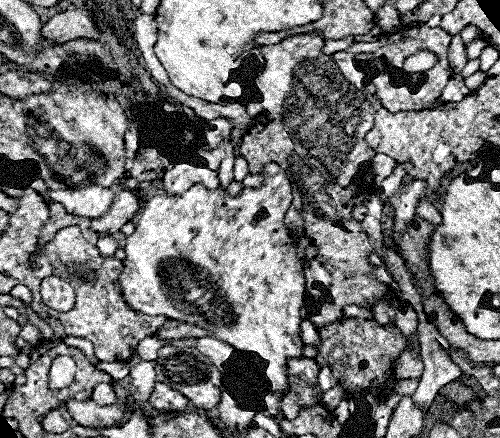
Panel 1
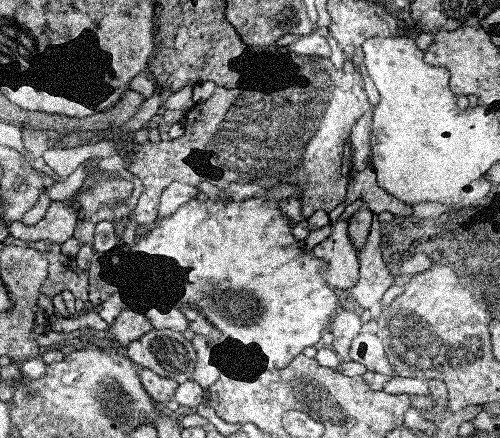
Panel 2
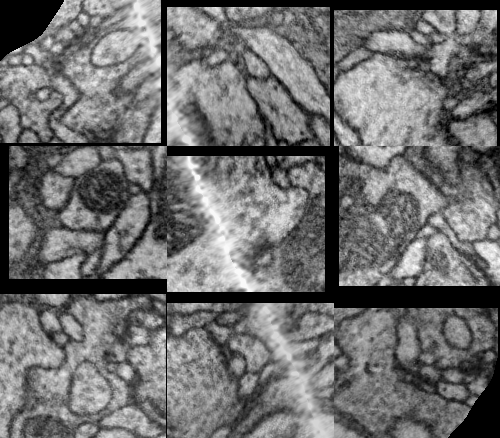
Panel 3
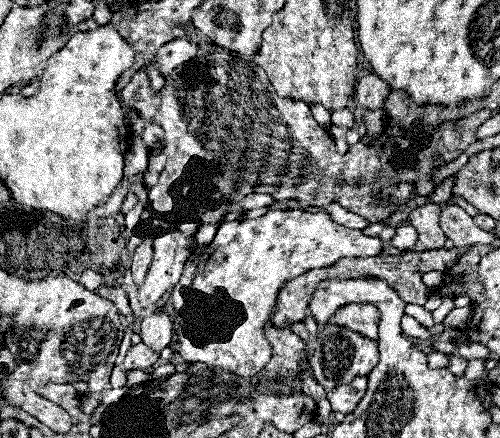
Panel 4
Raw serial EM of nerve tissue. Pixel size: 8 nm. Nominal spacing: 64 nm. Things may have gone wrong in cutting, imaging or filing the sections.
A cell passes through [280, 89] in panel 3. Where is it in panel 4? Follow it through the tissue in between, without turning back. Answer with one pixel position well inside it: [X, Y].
[169, 252]

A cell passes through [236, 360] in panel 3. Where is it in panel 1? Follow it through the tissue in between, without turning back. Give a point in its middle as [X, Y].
[383, 314]

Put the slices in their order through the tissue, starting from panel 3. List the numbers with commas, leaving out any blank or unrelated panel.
3, 1, 2, 4

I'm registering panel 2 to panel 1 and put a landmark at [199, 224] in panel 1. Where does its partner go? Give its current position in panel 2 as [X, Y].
[294, 273]

